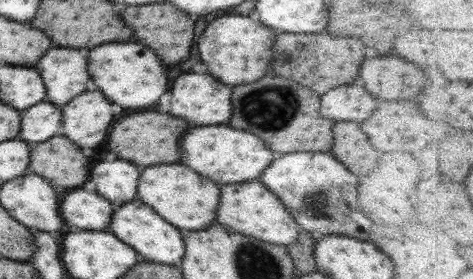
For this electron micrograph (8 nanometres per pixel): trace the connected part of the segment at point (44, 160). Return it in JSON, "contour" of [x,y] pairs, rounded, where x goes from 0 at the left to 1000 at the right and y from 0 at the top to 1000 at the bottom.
{"contour":[[[133,484],[63,527],[61,591],[49,624],[87,631],[112,677],[154,677],[184,649],[188,570]]]}

